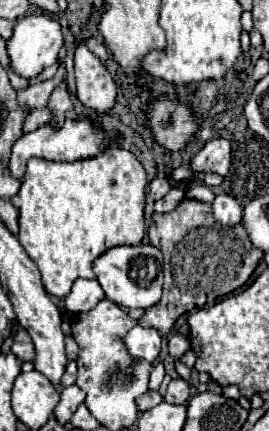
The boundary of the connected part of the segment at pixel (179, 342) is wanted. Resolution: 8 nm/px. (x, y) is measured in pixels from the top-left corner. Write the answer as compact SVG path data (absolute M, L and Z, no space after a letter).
M179 332L168 341L168 352L174 359L180 358L190 348L190 342Z

